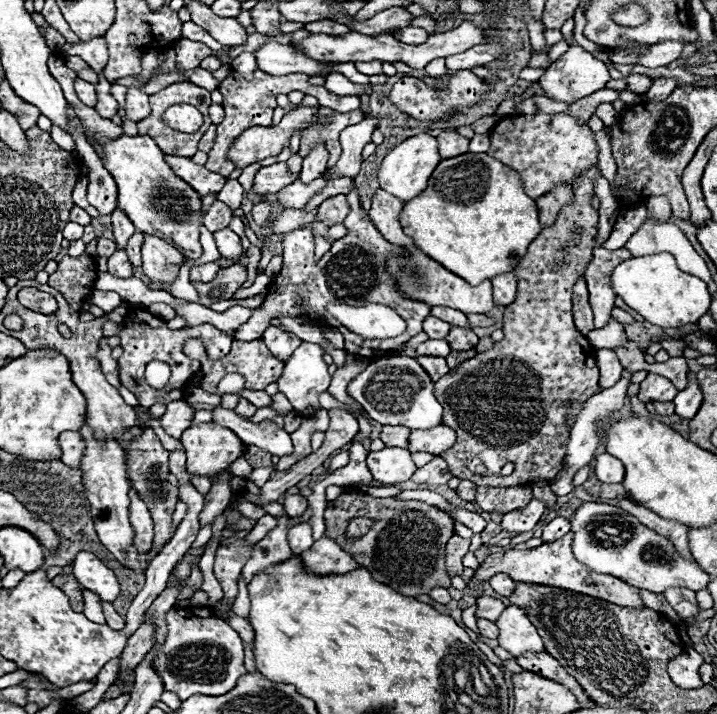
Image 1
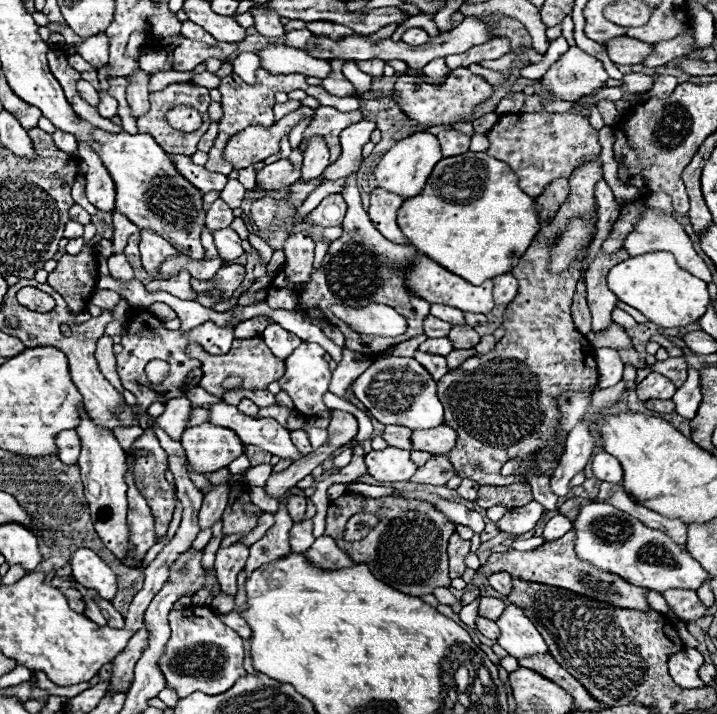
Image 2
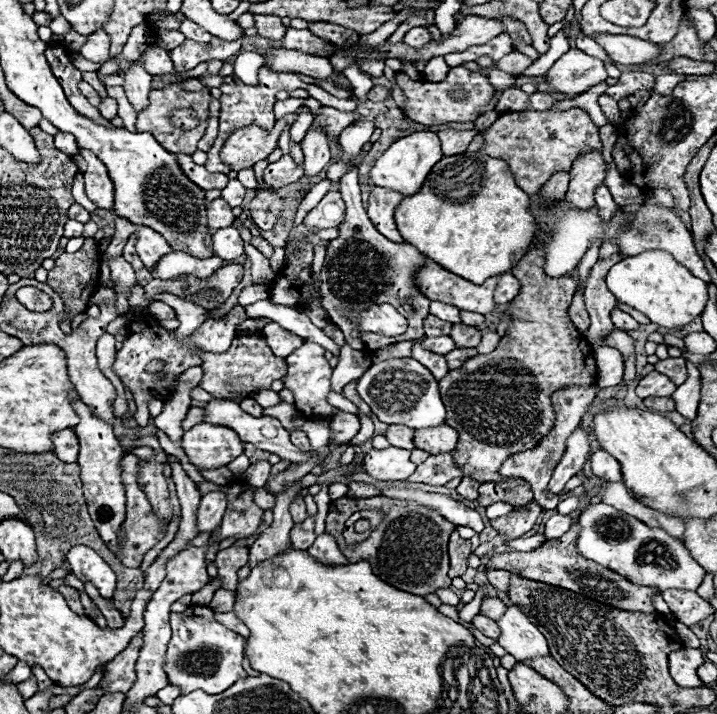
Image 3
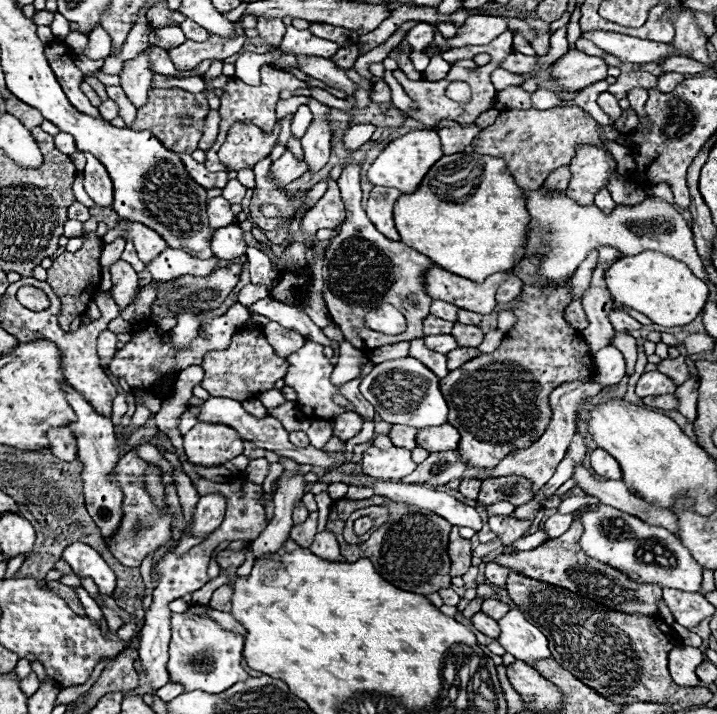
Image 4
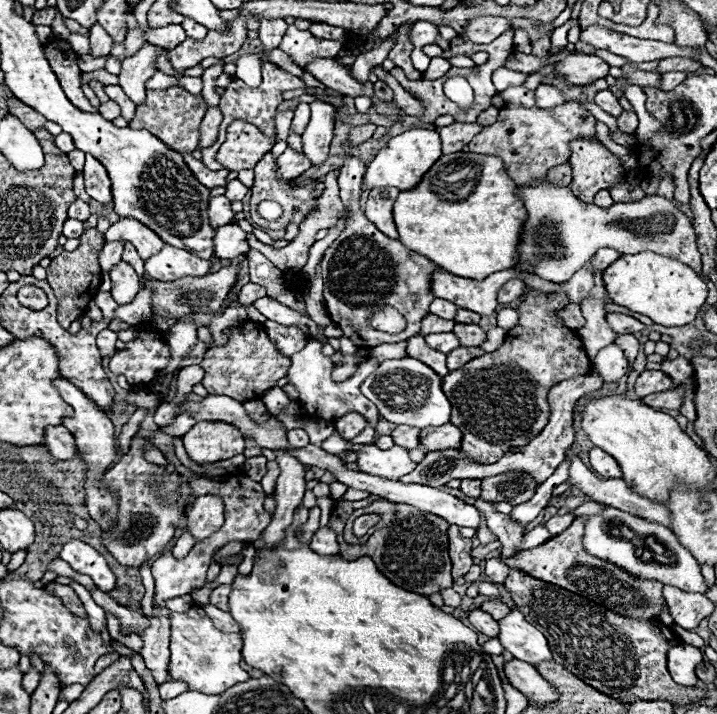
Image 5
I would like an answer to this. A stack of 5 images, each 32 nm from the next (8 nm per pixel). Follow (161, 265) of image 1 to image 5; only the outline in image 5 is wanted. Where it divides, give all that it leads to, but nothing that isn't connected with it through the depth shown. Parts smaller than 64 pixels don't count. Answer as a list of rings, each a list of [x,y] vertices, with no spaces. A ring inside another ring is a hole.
[[[120,218],[116,224],[112,224],[108,232],[104,234],[104,240],[106,242],[114,242],[114,240],[132,242],[138,254],[142,254],[142,260],[148,260],[150,256],[154,256],[154,252],[160,252],[162,246],[166,244],[154,230],[146,228],[144,224],[132,218]]]

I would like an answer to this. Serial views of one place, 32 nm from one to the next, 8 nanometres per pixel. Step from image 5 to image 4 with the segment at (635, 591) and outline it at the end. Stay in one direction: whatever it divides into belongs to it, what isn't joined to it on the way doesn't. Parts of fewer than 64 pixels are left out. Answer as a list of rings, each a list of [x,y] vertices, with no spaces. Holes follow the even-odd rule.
[[[574,520],[572,526],[560,538],[546,540],[542,546],[528,550],[528,552],[516,550],[512,554],[500,554],[494,558],[494,562],[502,564],[504,568],[510,568],[514,572],[520,572],[532,580],[542,580],[542,582],[572,590],[580,596],[596,600],[596,602],[600,602],[612,610],[618,610],[618,612],[644,614],[644,616],[658,614],[656,602],[662,598],[662,588],[656,584],[632,582],[628,576],[624,576],[616,568],[610,568],[608,564],[602,564],[598,560],[588,558],[578,546],[580,536],[582,536],[582,524],[580,524],[580,520]]]

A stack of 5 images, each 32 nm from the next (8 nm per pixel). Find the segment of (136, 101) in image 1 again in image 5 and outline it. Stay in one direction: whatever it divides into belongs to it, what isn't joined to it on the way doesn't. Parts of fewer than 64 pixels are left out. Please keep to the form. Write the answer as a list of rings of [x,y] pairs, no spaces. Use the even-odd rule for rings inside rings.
[[[146,44],[136,52],[136,56],[126,58],[122,62],[122,72],[120,72],[120,86],[124,88],[126,96],[138,106],[144,104],[146,100],[146,82],[154,76],[154,56],[158,54],[158,46]]]

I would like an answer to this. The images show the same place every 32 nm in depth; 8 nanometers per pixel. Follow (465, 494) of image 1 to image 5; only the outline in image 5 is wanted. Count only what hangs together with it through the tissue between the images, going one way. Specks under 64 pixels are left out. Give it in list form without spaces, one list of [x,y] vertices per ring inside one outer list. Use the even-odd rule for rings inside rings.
[[[462,480],[460,490],[470,498],[478,498],[480,496],[480,480]]]

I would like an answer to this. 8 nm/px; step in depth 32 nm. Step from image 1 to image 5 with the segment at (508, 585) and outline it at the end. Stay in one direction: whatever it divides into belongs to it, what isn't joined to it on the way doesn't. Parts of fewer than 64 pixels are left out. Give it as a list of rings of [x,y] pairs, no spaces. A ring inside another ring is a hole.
[[[490,558],[486,560],[486,568],[484,568],[484,574],[488,576],[488,582],[494,582],[494,584],[504,584],[506,576],[508,576],[510,568],[506,564],[502,564],[498,558]]]

